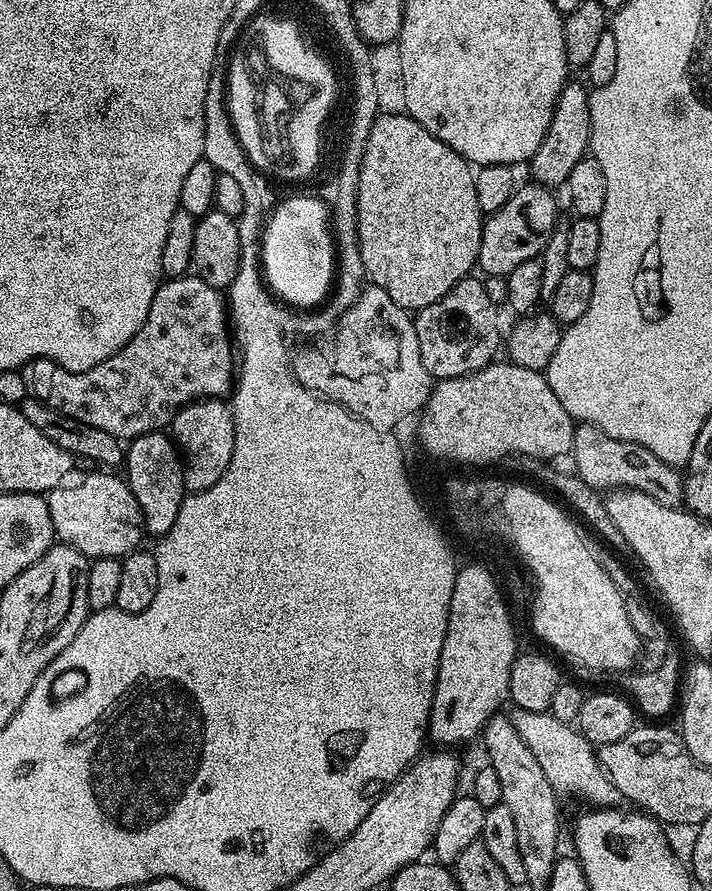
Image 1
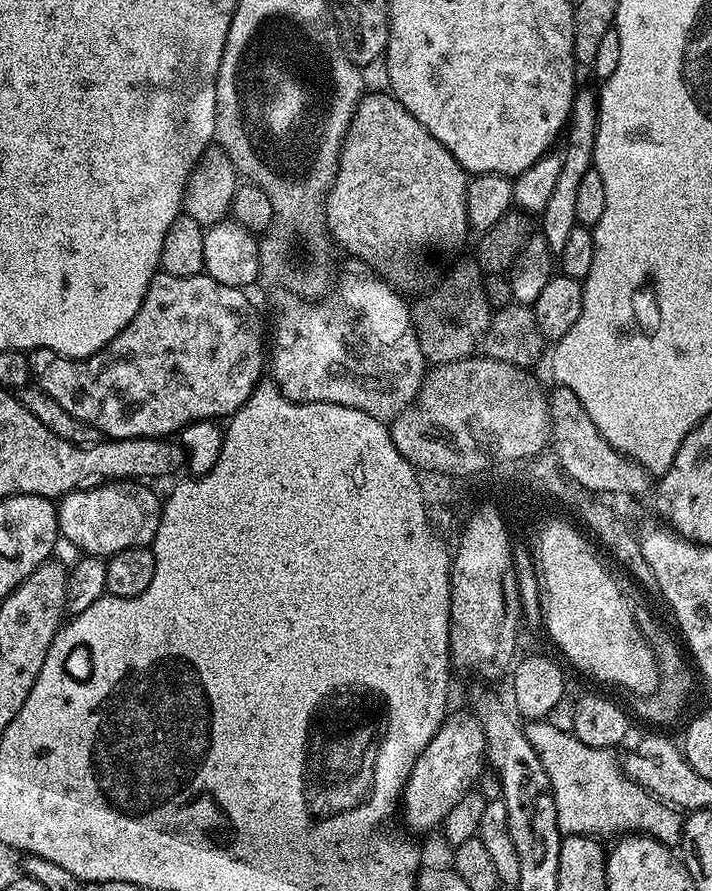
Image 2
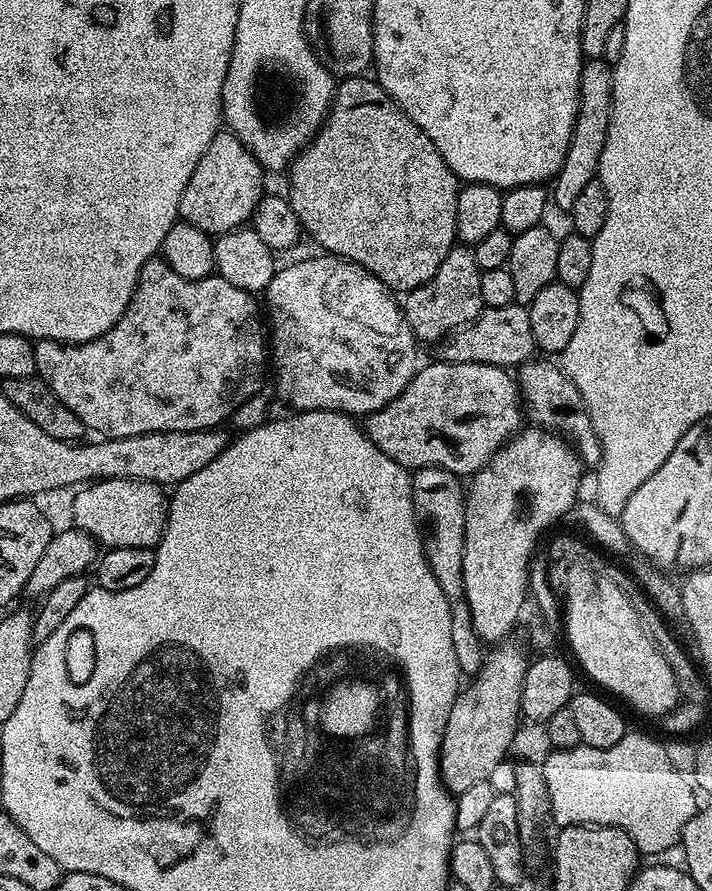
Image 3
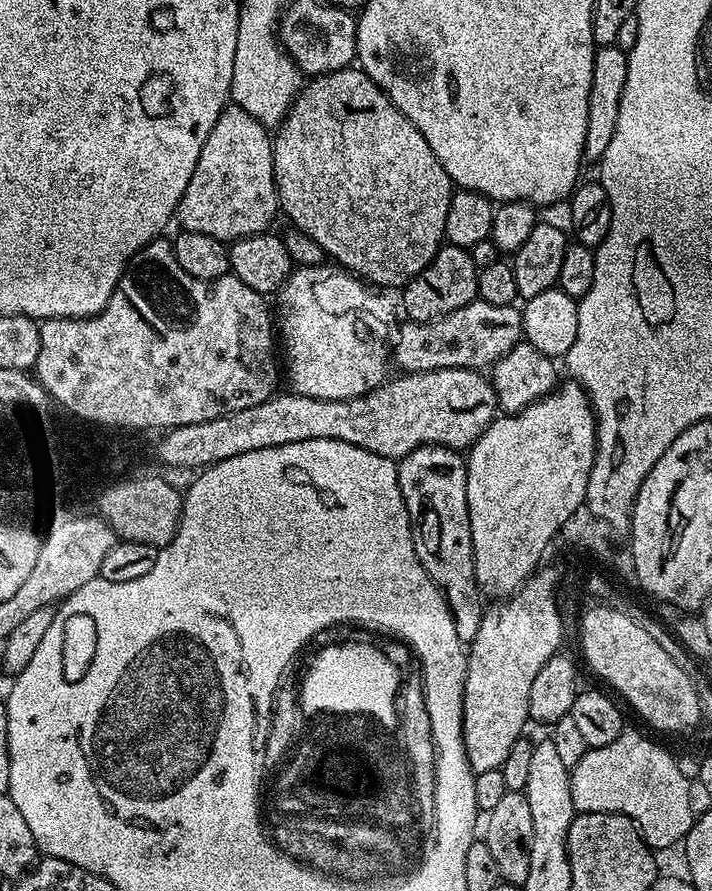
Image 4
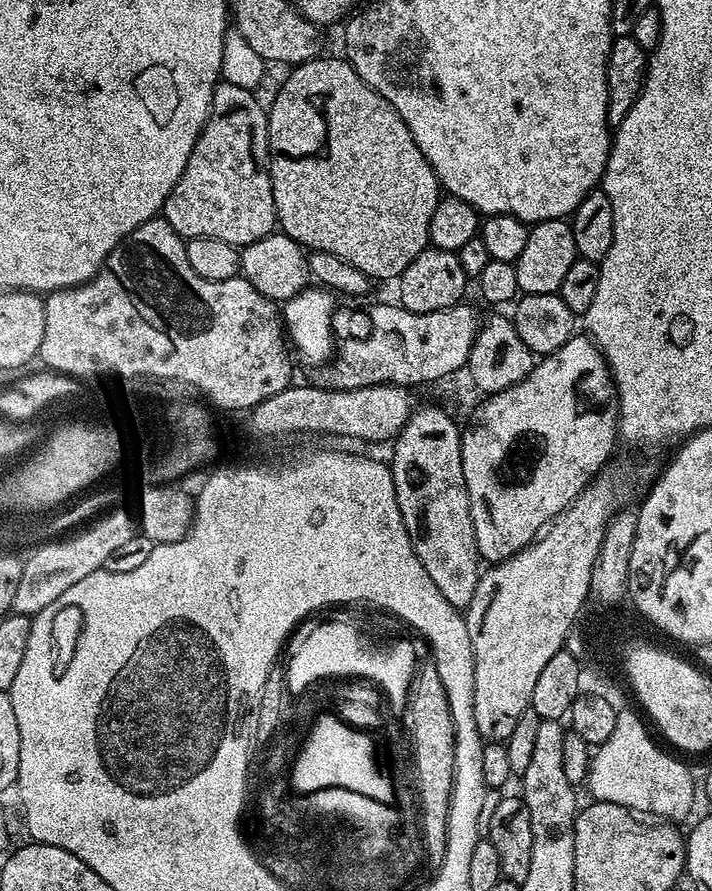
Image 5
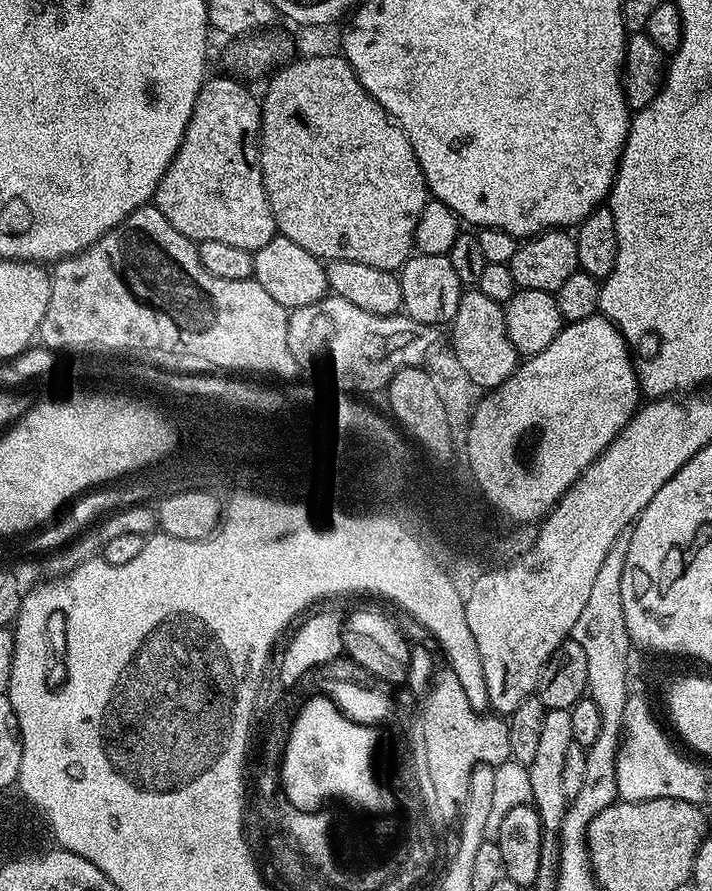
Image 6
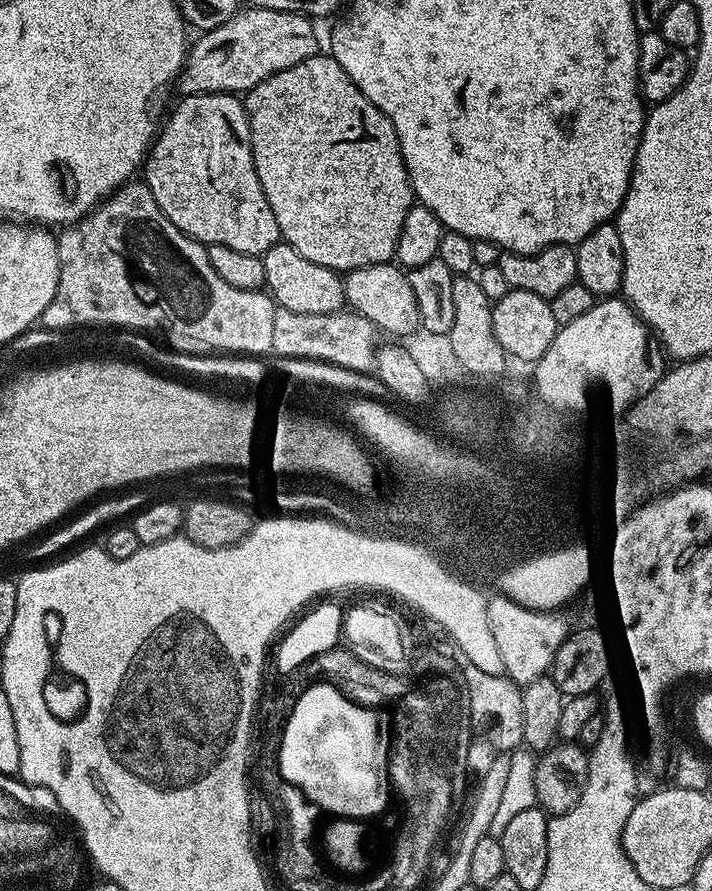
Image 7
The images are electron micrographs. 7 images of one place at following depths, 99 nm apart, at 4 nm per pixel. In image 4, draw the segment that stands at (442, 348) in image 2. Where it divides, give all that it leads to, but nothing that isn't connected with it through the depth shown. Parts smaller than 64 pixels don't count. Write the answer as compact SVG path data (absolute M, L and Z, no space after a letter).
M445 243L434 254L434 258L411 280L404 285L404 312L409 321L417 324L427 324L430 320L440 320L454 310L464 308L477 299L476 273L478 269L469 249L459 248L450 243Z

